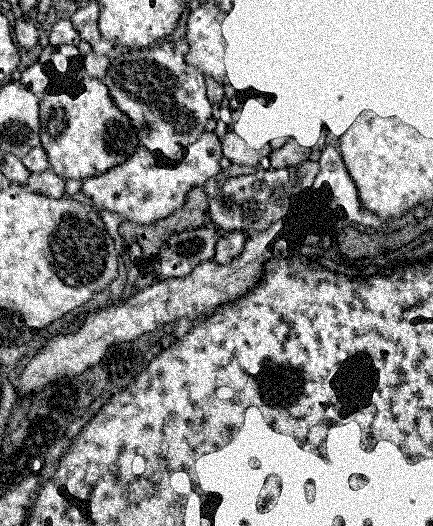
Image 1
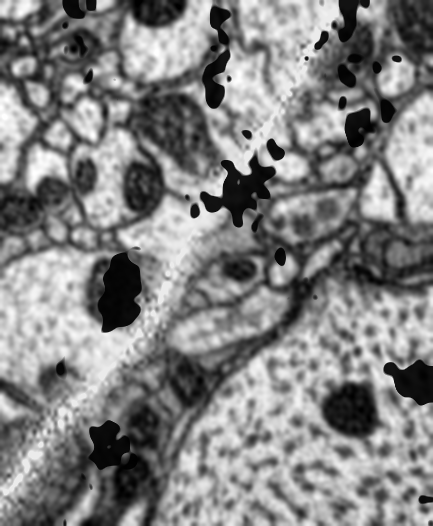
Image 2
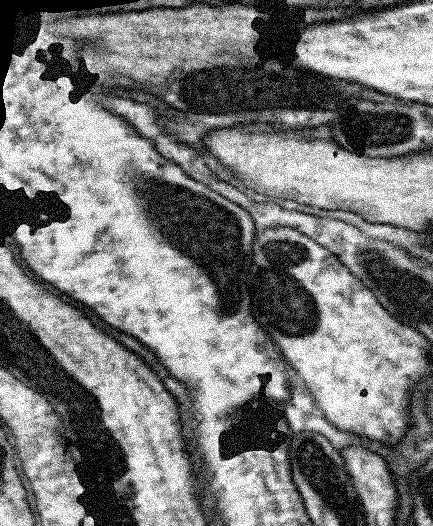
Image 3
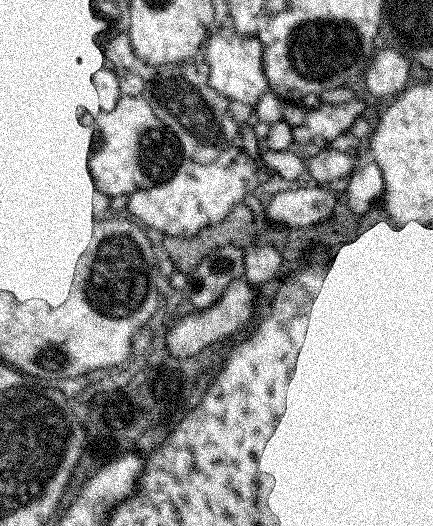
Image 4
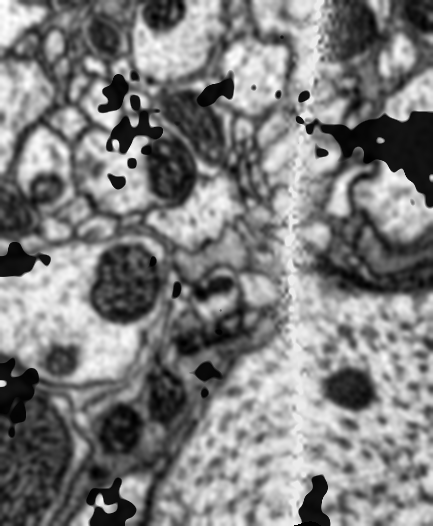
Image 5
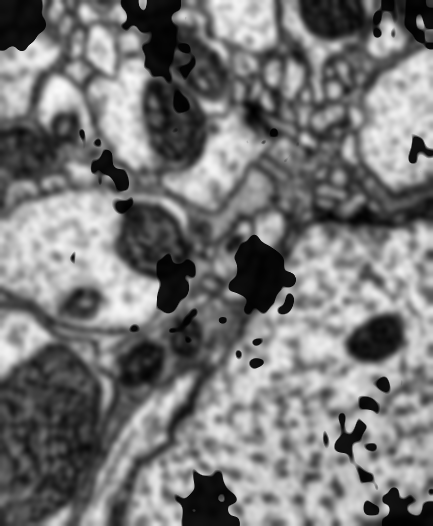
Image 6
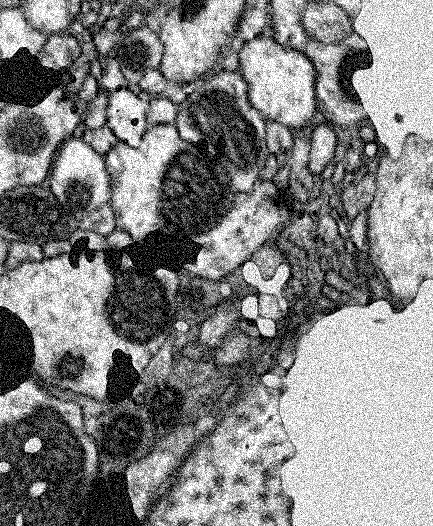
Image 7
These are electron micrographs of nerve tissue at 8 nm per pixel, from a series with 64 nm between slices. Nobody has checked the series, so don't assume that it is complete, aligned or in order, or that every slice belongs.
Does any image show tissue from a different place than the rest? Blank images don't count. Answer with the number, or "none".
3

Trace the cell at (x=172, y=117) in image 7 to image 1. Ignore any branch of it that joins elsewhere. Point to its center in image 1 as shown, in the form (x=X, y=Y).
(x=97, y=66)

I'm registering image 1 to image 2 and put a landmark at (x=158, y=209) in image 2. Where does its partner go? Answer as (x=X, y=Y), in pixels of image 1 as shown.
(x=138, y=164)

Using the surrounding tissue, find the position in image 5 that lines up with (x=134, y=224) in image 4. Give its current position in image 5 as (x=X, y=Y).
(x=145, y=237)

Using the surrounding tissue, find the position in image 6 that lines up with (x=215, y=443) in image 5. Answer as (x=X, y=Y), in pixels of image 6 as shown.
(x=231, y=390)

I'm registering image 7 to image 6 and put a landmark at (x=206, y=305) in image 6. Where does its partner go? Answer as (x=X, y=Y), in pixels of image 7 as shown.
(x=190, y=371)

